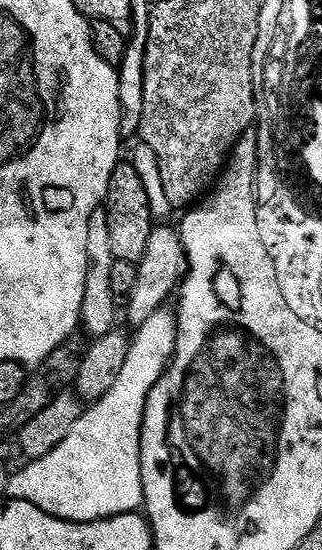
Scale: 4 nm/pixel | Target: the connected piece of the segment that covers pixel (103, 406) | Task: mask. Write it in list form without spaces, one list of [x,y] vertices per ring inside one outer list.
[[[158,311],[142,320],[143,325],[133,337],[125,368],[112,382],[112,388],[93,407],[82,412],[81,418],[75,422],[74,433],[65,437],[57,449],[45,453],[45,457],[30,460],[20,475],[18,472],[17,487],[23,490],[20,492],[24,496],[83,521],[107,519],[111,515],[130,515],[138,512],[139,506],[144,506],[140,443],[146,403],[153,388],[166,376],[166,368],[175,353],[179,337],[176,319],[166,317],[164,313]]]

